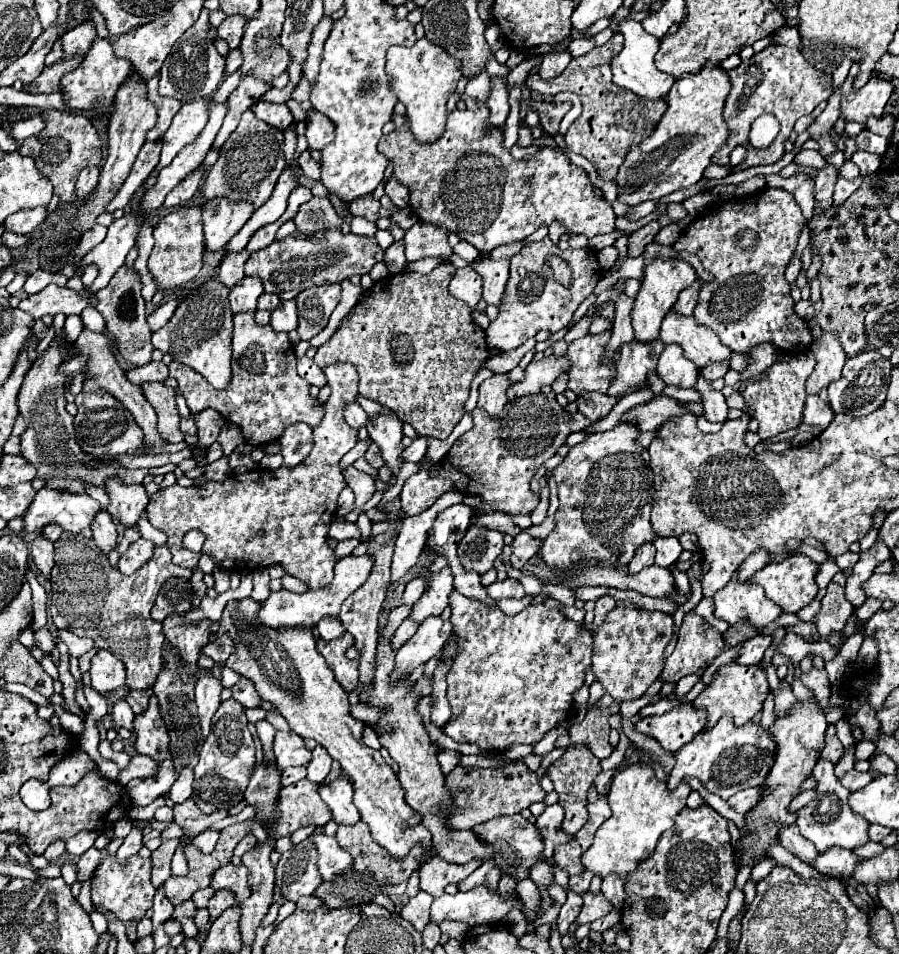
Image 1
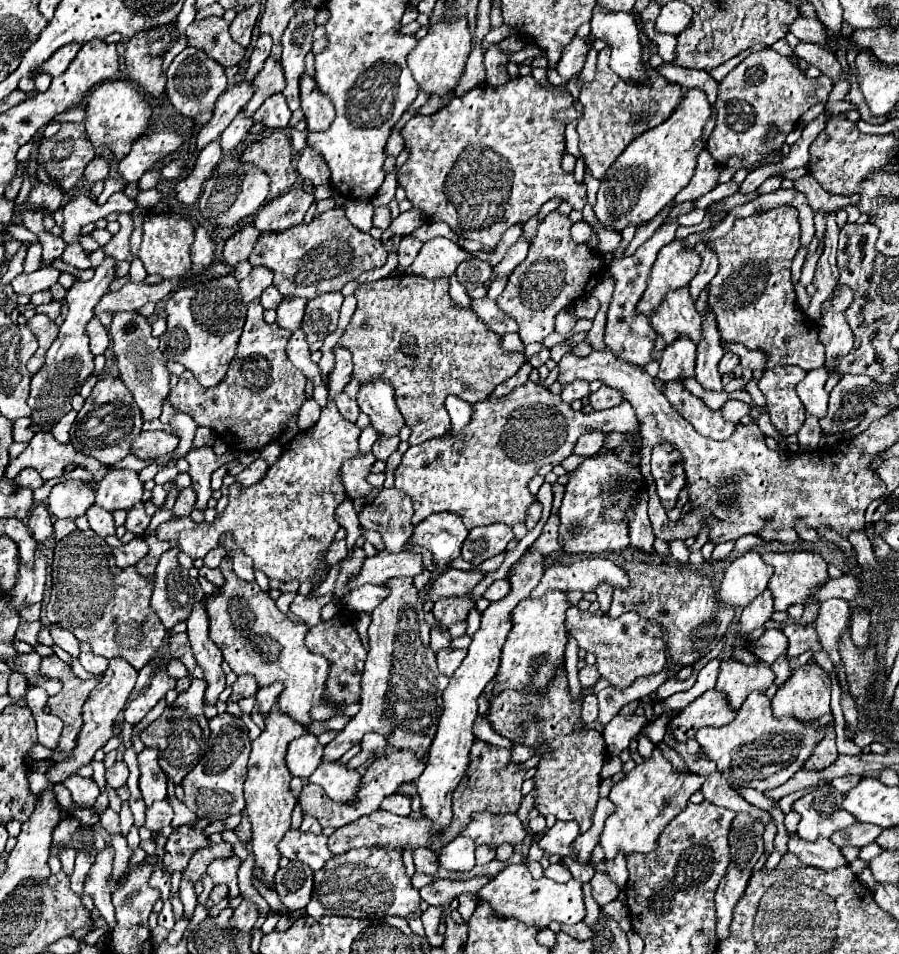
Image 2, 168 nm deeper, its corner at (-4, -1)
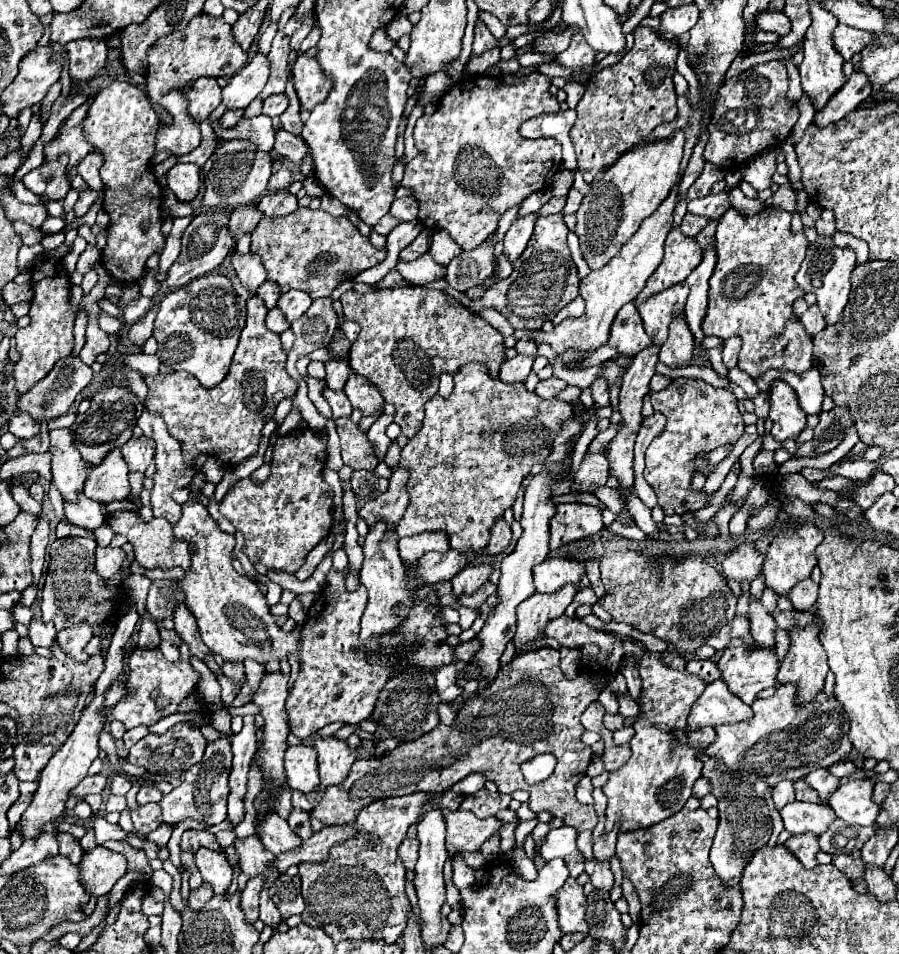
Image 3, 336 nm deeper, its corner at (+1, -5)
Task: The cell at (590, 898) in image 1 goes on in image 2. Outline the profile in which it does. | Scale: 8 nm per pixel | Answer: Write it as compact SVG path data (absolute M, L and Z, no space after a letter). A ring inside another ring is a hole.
M596 871L596 875L592 877L590 885L592 885L592 897L596 899L596 903L600 907L612 903L618 897L618 887L606 877L606 873L598 873Z

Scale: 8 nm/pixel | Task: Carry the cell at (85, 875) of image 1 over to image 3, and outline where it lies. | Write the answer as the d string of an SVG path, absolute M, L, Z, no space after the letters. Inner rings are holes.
M95 847L87 851L81 859L79 881L91 897L101 897L111 891L111 887L127 873L127 859L121 853L109 851L105 847Z

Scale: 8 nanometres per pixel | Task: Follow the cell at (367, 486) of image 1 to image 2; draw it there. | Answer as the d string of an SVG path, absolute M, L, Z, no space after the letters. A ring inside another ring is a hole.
M366 453L366 455L356 455L348 461L344 461L340 473L342 473L342 483L346 487L346 493L350 499L354 499L354 487L368 487L370 483L366 481L366 477L370 475L370 467L374 465L374 455Z

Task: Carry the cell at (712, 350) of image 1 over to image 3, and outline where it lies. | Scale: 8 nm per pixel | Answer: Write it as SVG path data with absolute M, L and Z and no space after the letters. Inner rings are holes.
M683 281L637 305L641 319L645 323L645 331L653 341L657 341L657 345L661 345L667 339L669 321L673 313L679 313L685 307L687 295L689 285Z

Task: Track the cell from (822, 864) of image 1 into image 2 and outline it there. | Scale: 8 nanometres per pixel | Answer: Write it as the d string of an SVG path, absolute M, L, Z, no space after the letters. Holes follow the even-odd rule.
M820 837L814 843L808 843L804 839L790 839L788 851L794 853L804 865L810 865L822 871L832 871L846 865L846 857L842 855L840 847L826 837Z

